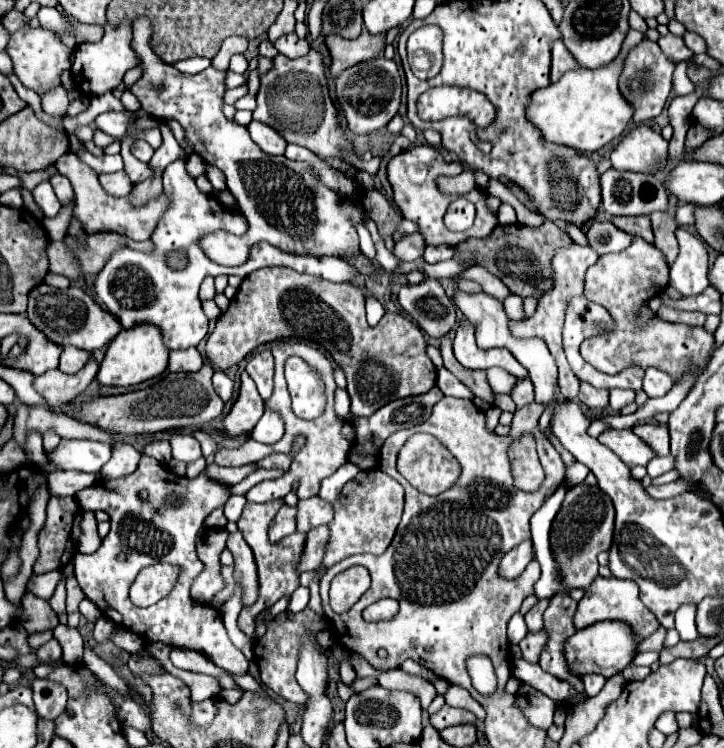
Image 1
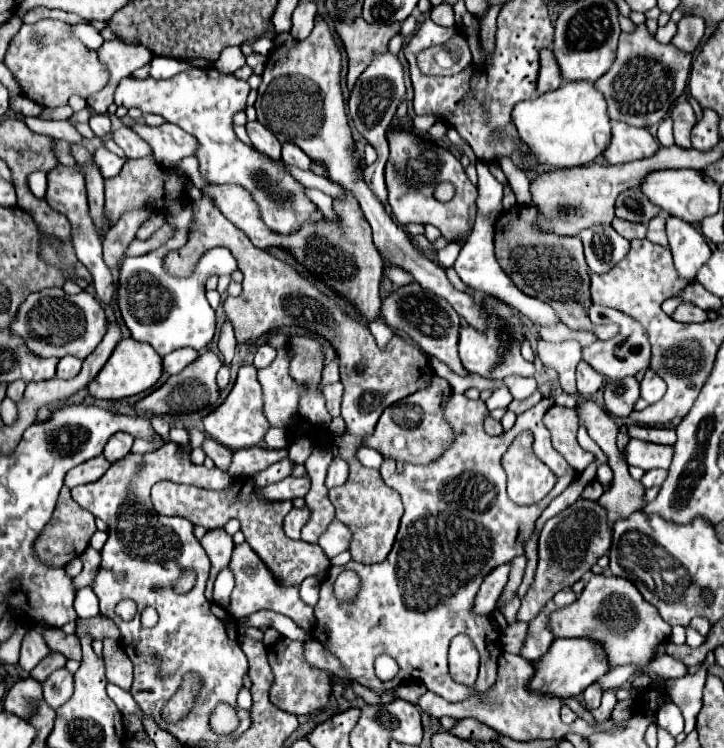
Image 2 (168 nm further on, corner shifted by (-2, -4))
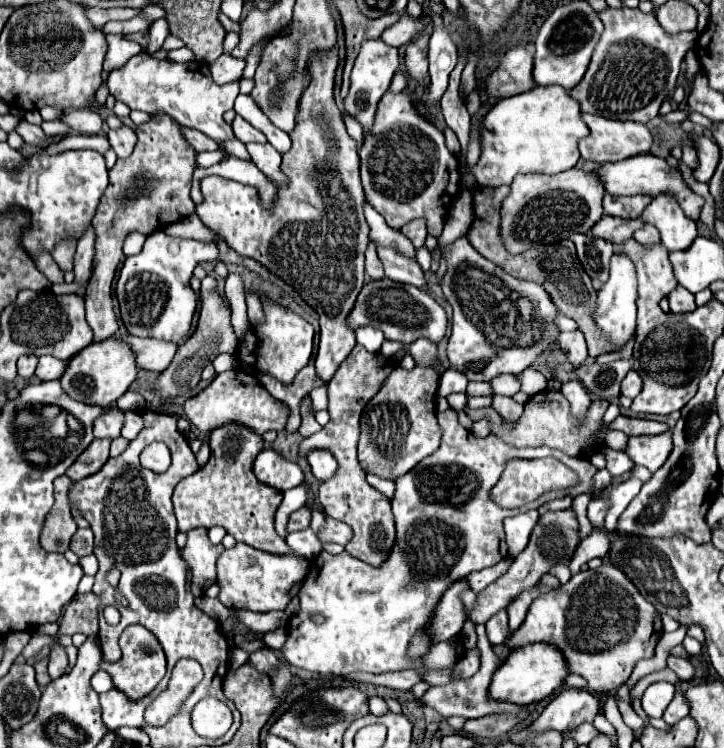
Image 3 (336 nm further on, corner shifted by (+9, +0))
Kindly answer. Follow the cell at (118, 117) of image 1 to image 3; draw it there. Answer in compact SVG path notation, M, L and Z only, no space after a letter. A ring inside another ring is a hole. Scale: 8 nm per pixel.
M84 108L84 110L70 110L70 112L62 112L58 116L58 120L62 120L66 126L72 128L74 134L98 134L102 128L102 118L98 112Z

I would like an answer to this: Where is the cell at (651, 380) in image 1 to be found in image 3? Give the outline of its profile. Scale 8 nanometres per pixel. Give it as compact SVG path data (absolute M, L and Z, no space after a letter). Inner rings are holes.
M630 370L630 372L624 376L624 380L622 380L620 394L622 394L622 396L636 398L636 396L640 394L640 390L642 390L642 380L640 380L640 376L638 376L634 370Z

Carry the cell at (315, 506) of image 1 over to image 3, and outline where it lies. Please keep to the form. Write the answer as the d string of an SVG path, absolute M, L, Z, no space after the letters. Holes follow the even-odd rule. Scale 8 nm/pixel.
M312 528L288 534L286 544L292 548L294 554L298 554L306 560L314 560L322 552L322 544L320 544L318 536L312 532Z

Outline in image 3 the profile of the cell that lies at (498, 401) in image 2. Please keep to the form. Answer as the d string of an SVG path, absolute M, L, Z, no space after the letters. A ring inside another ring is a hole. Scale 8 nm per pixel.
M500 374L492 380L492 388L494 394L502 394L502 396L512 396L518 392L520 388L520 380L516 374Z

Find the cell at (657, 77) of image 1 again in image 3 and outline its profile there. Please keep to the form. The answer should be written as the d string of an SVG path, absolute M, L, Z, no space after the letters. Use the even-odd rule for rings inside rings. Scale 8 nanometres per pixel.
M606 8L598 14L604 32L596 44L588 72L580 84L570 90L570 96L580 104L582 112L610 120L634 120L646 124L658 116L660 104L674 92L680 64L686 52L696 46L700 34L696 30L668 34L656 20L656 14L644 14L638 8Z

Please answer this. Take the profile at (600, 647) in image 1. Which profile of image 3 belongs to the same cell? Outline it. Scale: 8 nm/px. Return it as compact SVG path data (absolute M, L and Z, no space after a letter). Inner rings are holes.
M528 644L524 648L512 650L506 662L494 672L492 684L488 688L488 696L492 696L492 700L528 706L532 702L540 702L548 698L556 688L562 686L566 676L568 670L562 652L558 652L552 644Z

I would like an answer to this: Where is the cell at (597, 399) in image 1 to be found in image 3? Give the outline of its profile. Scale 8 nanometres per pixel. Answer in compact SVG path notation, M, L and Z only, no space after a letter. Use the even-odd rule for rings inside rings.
M574 330L574 332L562 332L558 336L558 346L566 352L568 356L568 362L572 366L580 366L586 362L588 358L588 350L586 350L586 340L584 340L584 334L580 330Z

